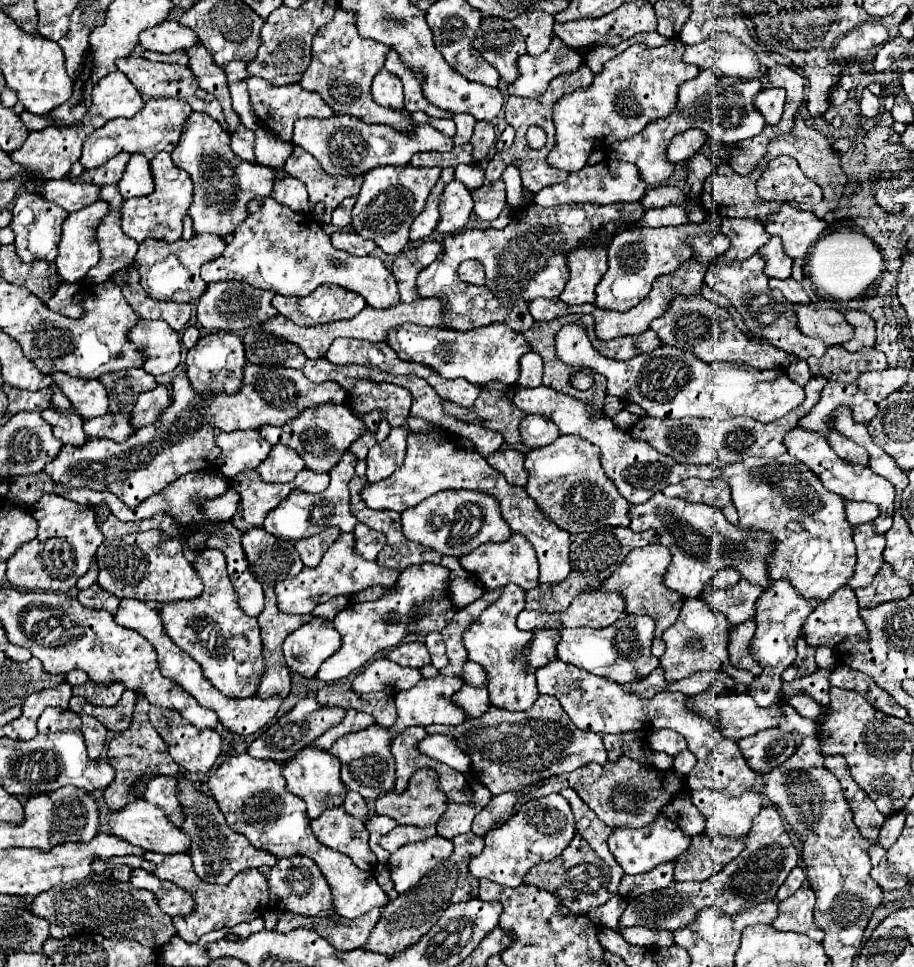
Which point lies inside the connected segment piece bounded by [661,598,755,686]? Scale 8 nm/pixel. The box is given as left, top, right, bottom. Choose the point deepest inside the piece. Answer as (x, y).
(698, 640)

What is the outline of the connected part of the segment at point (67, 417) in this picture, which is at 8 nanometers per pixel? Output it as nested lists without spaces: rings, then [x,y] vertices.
[[[51,408],[43,410],[41,418],[51,424],[55,438],[59,438],[63,444],[83,446],[83,442],[87,440],[87,434],[83,434],[83,418],[75,412],[61,412]]]

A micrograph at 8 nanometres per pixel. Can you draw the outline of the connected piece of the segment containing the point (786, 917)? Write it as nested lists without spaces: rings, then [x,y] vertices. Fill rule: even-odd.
[[[803,884],[791,898],[779,902],[779,916],[773,922],[775,930],[801,932],[807,934],[811,940],[821,942],[823,930],[815,926],[813,906],[815,906],[815,894],[809,884]]]

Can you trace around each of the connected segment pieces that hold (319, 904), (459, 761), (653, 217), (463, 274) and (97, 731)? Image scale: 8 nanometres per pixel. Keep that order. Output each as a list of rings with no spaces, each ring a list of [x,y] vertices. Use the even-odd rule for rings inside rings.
[[[291,856],[291,858],[279,858],[275,866],[265,866],[263,872],[269,880],[269,902],[277,910],[289,910],[297,912],[301,916],[333,916],[333,898],[331,890],[327,886],[327,880],[323,878],[323,872],[311,858],[307,856]]]
[[[431,734],[431,736],[425,736],[419,744],[415,744],[415,748],[421,754],[427,754],[429,758],[435,758],[437,762],[443,762],[459,770],[461,774],[467,774],[471,770],[471,756],[459,750],[459,744],[451,736]]]
[[[679,206],[651,208],[643,216],[643,226],[679,226],[687,222],[687,212]]]
[[[479,260],[461,262],[457,268],[457,274],[463,282],[469,282],[469,284],[483,284],[485,282],[485,272],[483,272],[483,266]]]
[[[79,714],[79,718],[81,718],[81,732],[85,736],[89,758],[99,760],[107,744],[107,728],[89,714]]]

